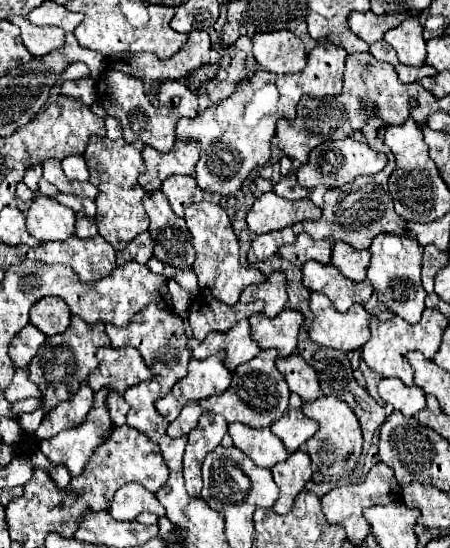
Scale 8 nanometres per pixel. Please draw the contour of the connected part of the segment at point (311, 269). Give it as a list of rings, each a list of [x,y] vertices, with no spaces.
[[[307,261],[303,265],[303,285],[309,291],[327,295],[337,311],[347,311],[353,303],[361,303],[379,321],[387,321],[387,319],[395,317],[395,313],[389,311],[377,299],[371,283],[367,283],[367,281],[353,283],[331,263],[323,265],[317,261]]]

